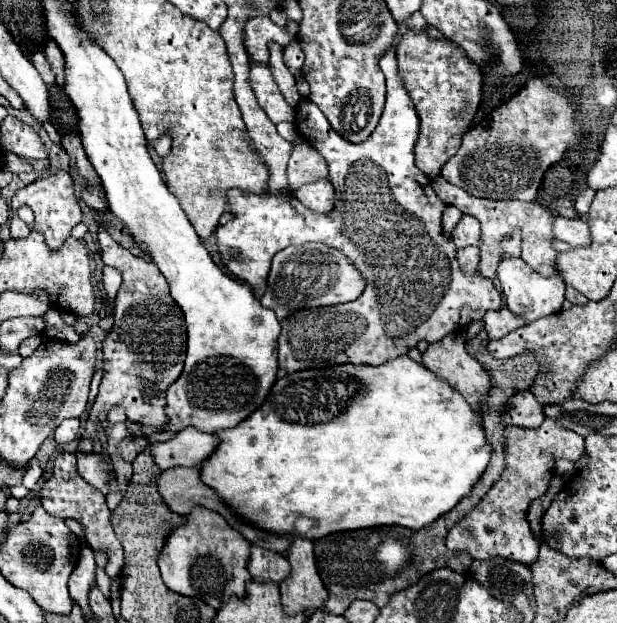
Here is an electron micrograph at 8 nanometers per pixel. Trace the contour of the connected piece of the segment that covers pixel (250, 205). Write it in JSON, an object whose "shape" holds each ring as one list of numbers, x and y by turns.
{"shape":[[394,46,380,58,380,68,386,76,386,106,384,106,384,112,382,112,382,118,376,126,376,130,372,132,372,136,362,142,362,144,350,144,346,140,340,140,338,134,332,130,332,126,328,124,326,116,320,112,320,108,310,102,310,100,300,100,300,104,296,106,296,128,298,128,298,134,302,140,306,140,310,146,314,146,322,158,328,162,328,170,330,170,330,180,332,180,332,186,336,186,336,202,334,202,334,208,330,214,318,214,310,208,306,208,304,204,300,204,300,200,294,196,294,194,282,194,282,196,272,196,272,194,244,194,244,192,238,192,238,190,230,190,228,192,228,212,234,214,234,220,230,220,228,224,224,224,222,228,216,230,216,244,218,244,218,252,220,252,220,260,222,260,222,266,226,268,228,274,232,274,234,278,242,280,242,282,248,282,248,286,252,288,254,296,260,298,264,294,264,290,267,288,267,279,271,268,272,256,276,252,280,252,282,248,290,246,290,244,304,244,304,242,322,242,322,244,328,244,336,250,340,250,348,260,350,264,364,276,366,280,366,288,362,292,360,298,356,298,354,302,346,302,346,304,338,304,338,306,328,306,328,308,308,308,308,310,300,310,296,314,292,314,290,318,286,318,284,322,284,328,282,328,282,334,278,338,278,366,286,372,298,372,304,364,304,368,308,366,332,366,332,364,344,364,344,362,352,362,352,364,384,364,386,360,390,358,398,358,402,354,406,354,412,346,416,346,420,340,426,340,426,342,436,342,440,338,444,338,444,334,450,334,452,330,472,322,472,320,480,320,486,310,500,310,501,309,501,295,494,286,494,280,492,278,484,278,480,276,480,272,472,272,472,274,466,274,458,260,456,260,456,246,454,242,444,236,444,230,442,230,442,212,446,208,446,204,436,196,436,192,432,190,430,184,420,184,420,182,430,182,428,176,416,166,414,162,414,146,416,146,416,140,418,140,418,132,420,132,420,118,416,114,416,108,414,108,414,102,408,94,408,90,404,88,404,82,400,78,400,72,398,72,398,64,396,64,396,56,394,56]]}

